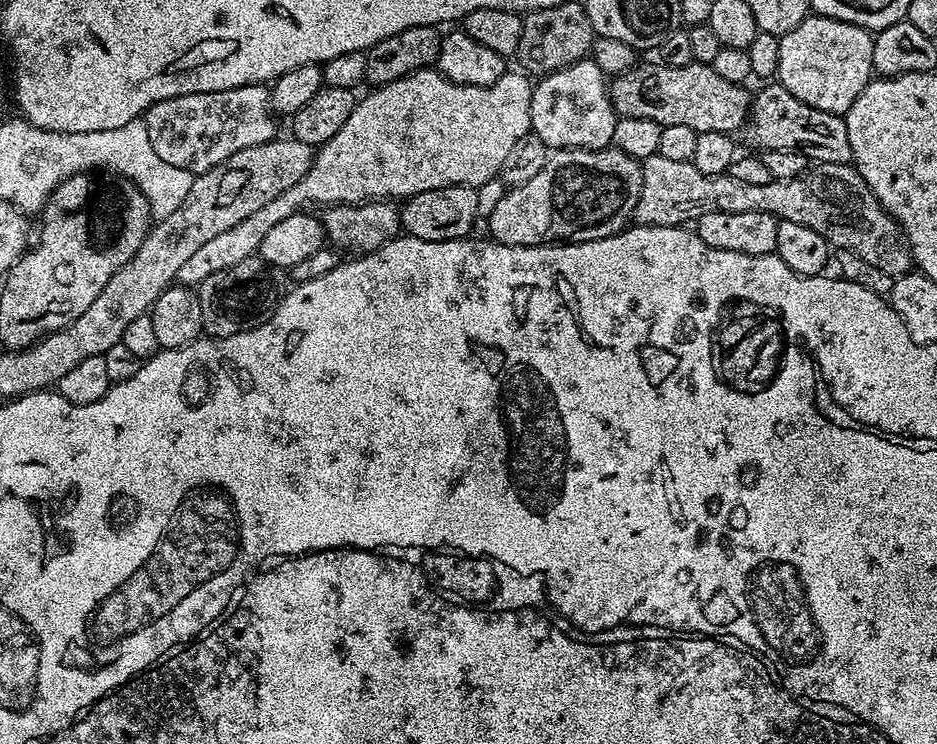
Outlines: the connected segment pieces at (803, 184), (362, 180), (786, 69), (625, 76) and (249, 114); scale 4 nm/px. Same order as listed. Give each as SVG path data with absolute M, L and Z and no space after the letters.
M659 154L642 162L644 185L638 194L638 206L634 213L637 225L654 226L687 225L702 214L721 212L722 214L743 214L758 210L770 214L777 220L798 222L810 226L826 238L833 249L841 248L866 258L870 266L878 266L893 278L913 271L912 251L908 248L896 219L878 202L878 198L866 186L866 182L856 173L852 164L813 163L803 176L782 178L765 183L738 182L730 175L711 176L702 174L692 161L673 162Z
M423 68L422 70L418 70L417 72L412 72L408 76L403 76L402 78L398 78L394 82L390 82L389 84L381 84L379 86L373 87L371 89L372 93L369 96L361 95L359 99L356 101L356 105L354 106L354 114L350 114L350 118L346 118L345 124L342 126L342 130L338 130L338 134L334 134L334 138L330 138L325 144L319 145L318 151L315 153L315 157L313 160L313 164L310 166L309 172L306 174L304 178L300 182L294 184L294 186L290 187L290 190L282 190L282 194L278 194L278 198L270 198L270 202L266 202L266 206L262 206L262 210L254 210L254 214L250 214L250 218L242 218L242 222L238 222L238 226L230 226L230 230L225 230L223 234L218 234L215 238L209 238L205 244L203 244L196 253L191 255L189 259L182 265L182 270L178 270L178 274L176 275L176 280L179 281L181 285L187 286L199 286L202 281L206 278L210 278L210 274L218 274L218 270L227 270L229 266L234 266L238 262L242 262L243 260L248 260L251 256L257 255L260 251L260 244L266 238L266 234L270 234L270 230L274 230L274 226L278 226L278 222L284 221L286 218L290 218L290 214L294 214L295 212L303 212L305 210L311 209L311 204L324 204L323 206L335 206L337 204L367 204L373 200L382 200L387 201L389 198L396 198L392 196L400 196L399 198L407 198L413 196L414 194L418 194L419 192L425 192L426 190L434 190L435 188L446 188L450 184L463 184L465 186L479 186L485 184L486 182L490 182L491 180L497 179L500 174L500 167L502 166L502 162L506 162L506 157L509 156L510 150L513 146L515 146L518 142L518 138L522 138L523 136L529 135L532 131L532 123L530 122L530 98L532 97L532 89L534 87L533 81L529 79L527 75L523 71L515 70L516 72L512 72L512 70L505 71L505 74L502 78L498 78L498 82L494 82L488 88L483 88L482 86L462 86L461 84L455 84L454 82L450 82L447 80L442 73L433 70L432 68Z
M810 14L780 37L778 82L806 106L844 116L874 78L874 36L862 26Z
M637 63L635 68L621 73L609 83L608 97L620 116L650 118L664 126L685 124L695 132L726 132L736 134L743 129L750 107L750 92L747 87L726 82L714 74L711 64L666 66Z
M247 84L221 92L199 92L198 94L182 94L178 98L166 98L144 113L143 120L150 130L150 142L154 151L170 166L185 168L190 173L199 174L226 162L230 154L238 154L238 150L246 150L246 146L258 146L262 142L277 139L276 120L272 110L270 92L264 84Z

